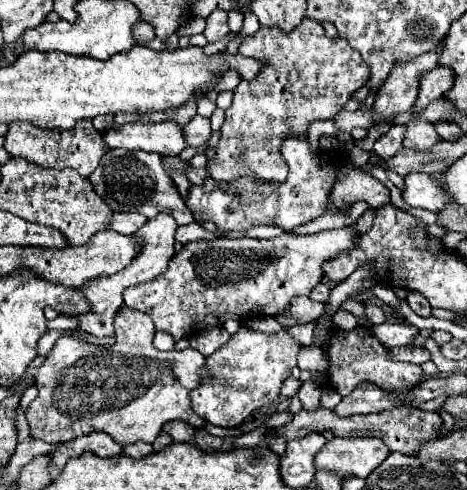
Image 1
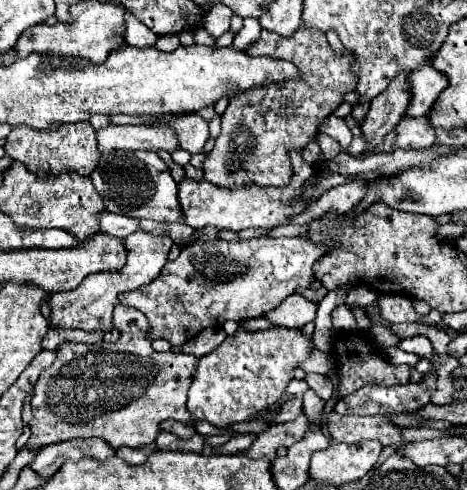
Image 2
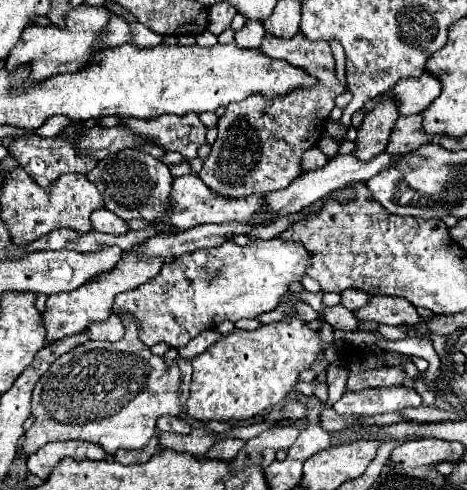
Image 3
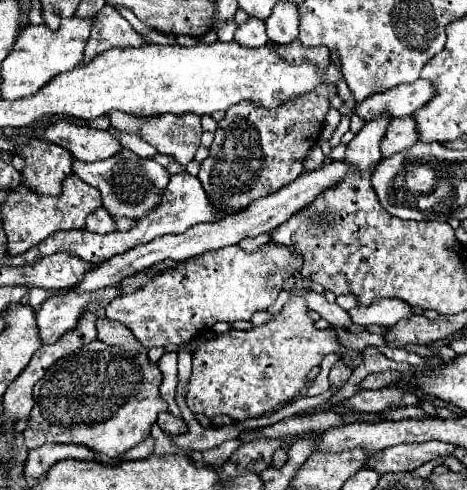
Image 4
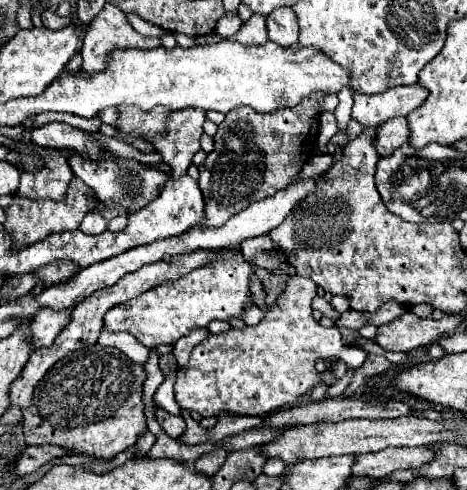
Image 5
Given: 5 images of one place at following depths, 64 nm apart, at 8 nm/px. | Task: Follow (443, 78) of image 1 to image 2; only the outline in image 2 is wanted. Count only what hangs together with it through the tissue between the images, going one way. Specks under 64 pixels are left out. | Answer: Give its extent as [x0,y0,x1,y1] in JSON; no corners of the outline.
[406,64,446,116]

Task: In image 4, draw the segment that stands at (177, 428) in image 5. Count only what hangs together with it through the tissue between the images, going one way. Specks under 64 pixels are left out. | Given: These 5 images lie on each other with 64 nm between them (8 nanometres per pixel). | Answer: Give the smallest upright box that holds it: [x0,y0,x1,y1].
[158,412,188,436]

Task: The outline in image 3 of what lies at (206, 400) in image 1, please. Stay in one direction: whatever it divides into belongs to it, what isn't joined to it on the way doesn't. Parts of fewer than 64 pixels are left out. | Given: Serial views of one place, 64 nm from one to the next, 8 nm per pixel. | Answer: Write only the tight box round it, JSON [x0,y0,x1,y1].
[188,310,328,420]

